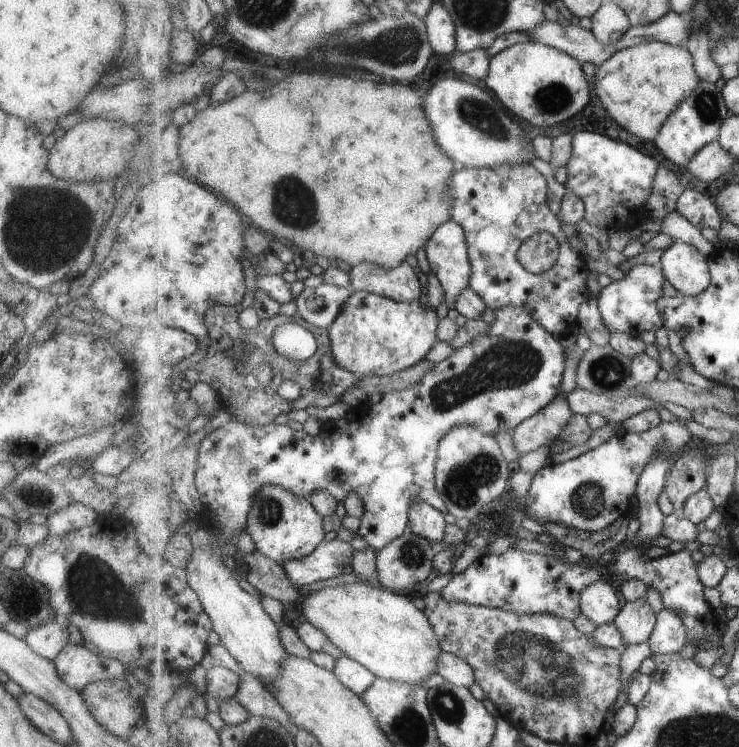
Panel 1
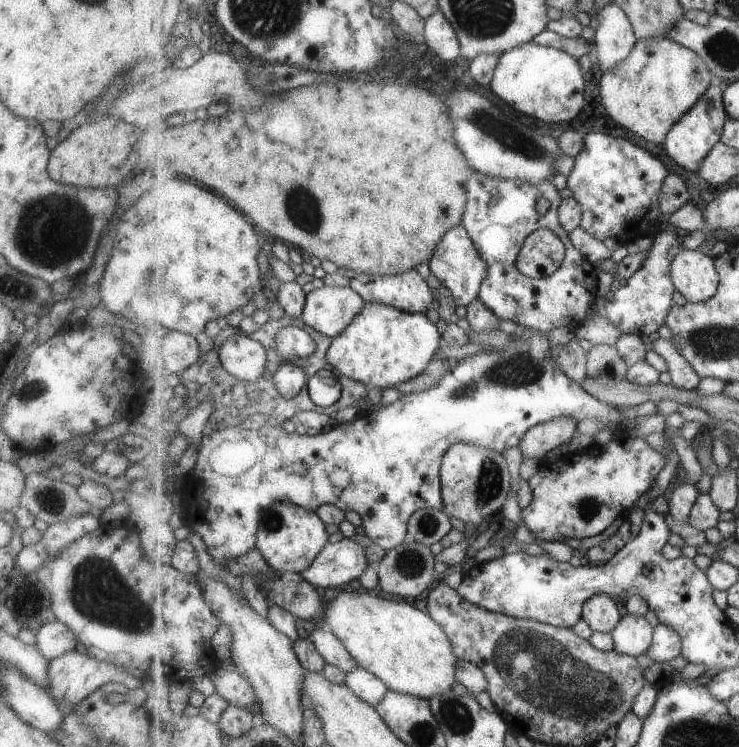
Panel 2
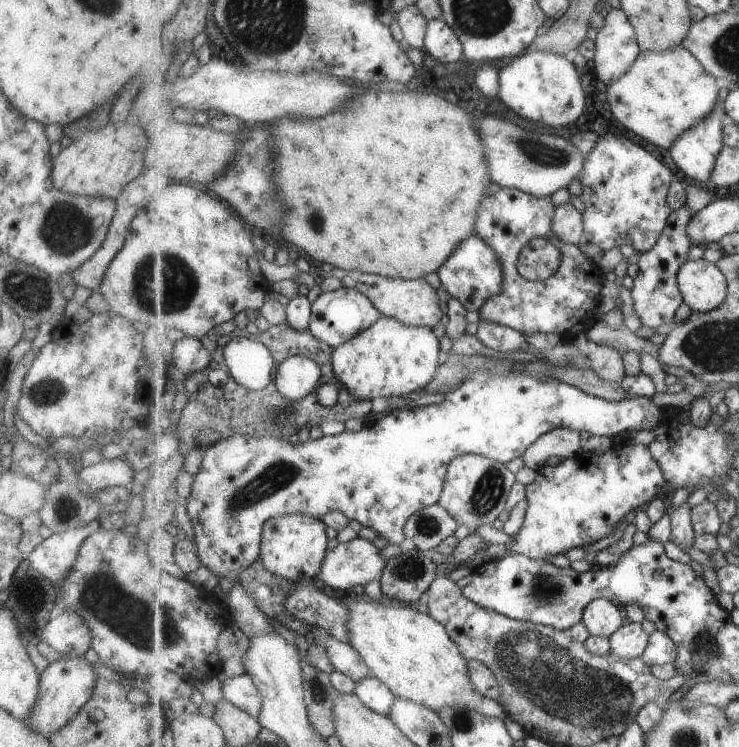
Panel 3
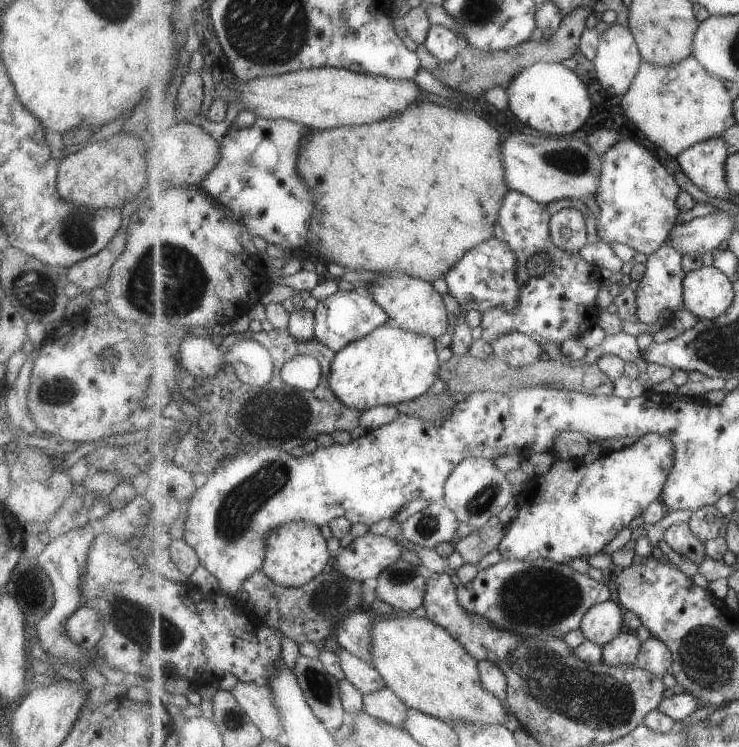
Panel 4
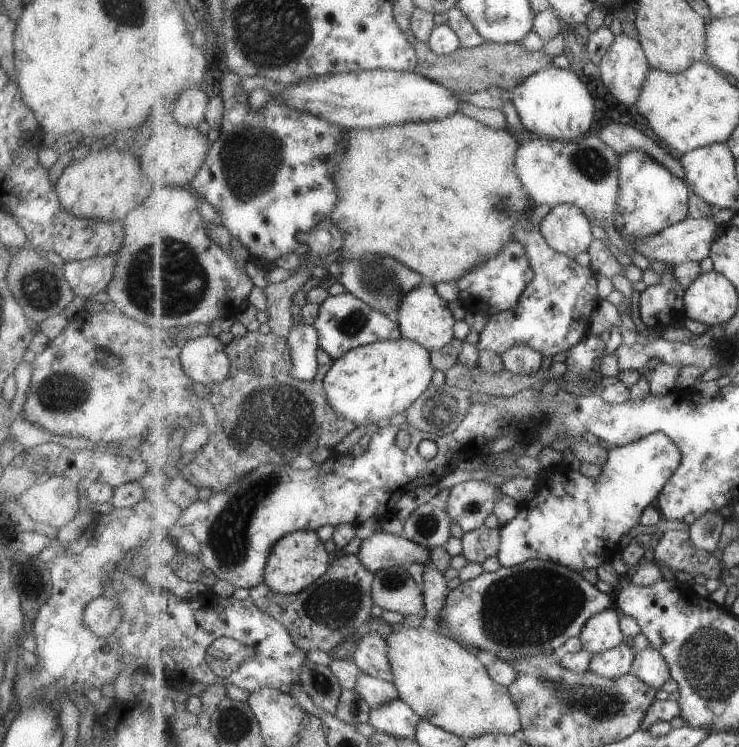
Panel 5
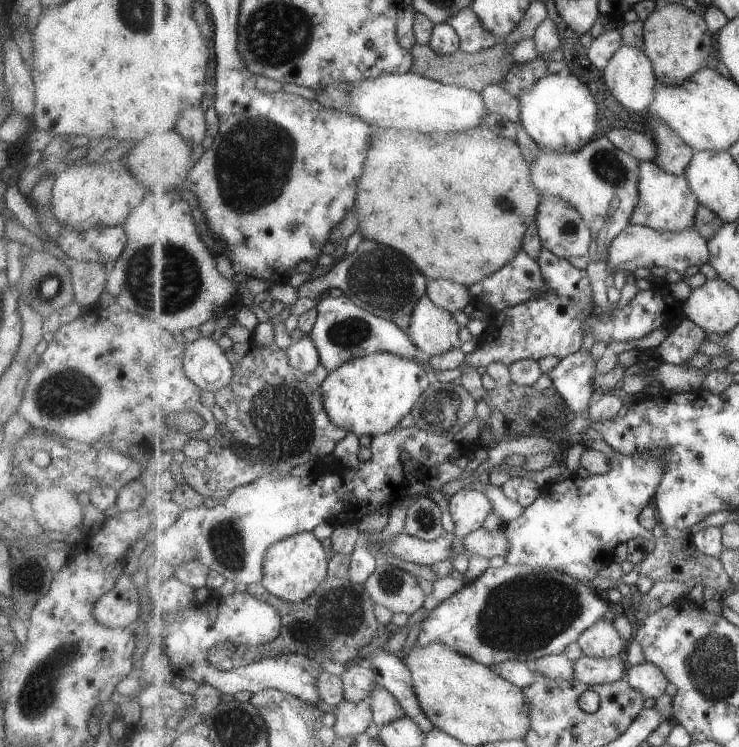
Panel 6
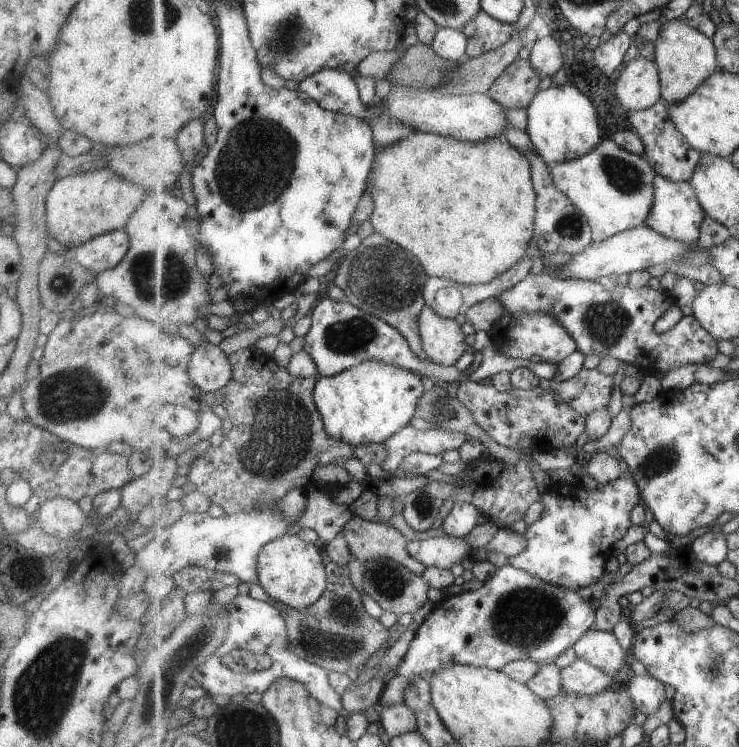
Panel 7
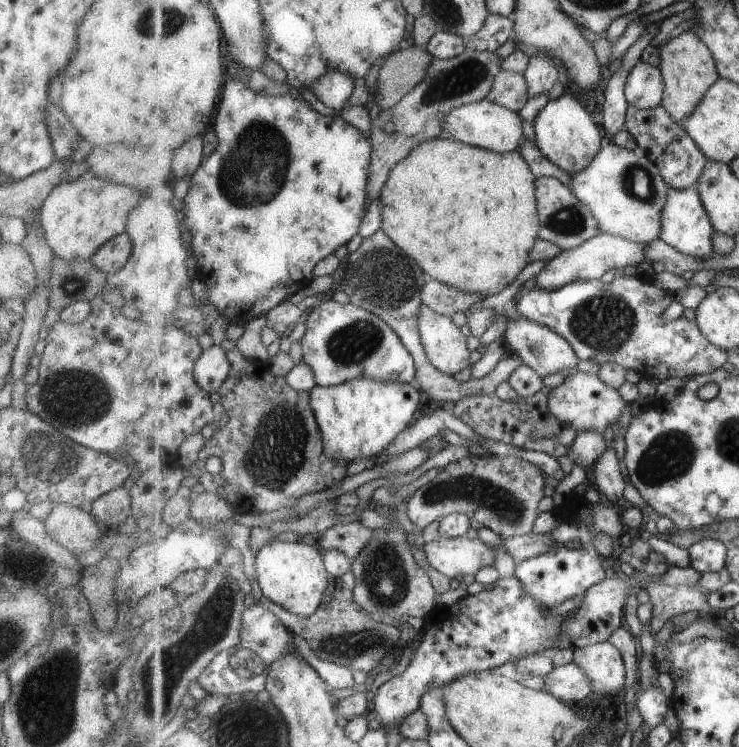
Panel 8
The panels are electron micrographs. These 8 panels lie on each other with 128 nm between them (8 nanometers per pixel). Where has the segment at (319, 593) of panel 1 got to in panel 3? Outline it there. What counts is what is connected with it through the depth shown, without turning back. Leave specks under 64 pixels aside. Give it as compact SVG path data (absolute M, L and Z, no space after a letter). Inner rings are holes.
M350 596L347 605L350 609L348 628L351 630L351 645L363 656L374 675L388 685L398 697L429 706L437 712L445 706L469 706L469 710L477 710L485 716L505 718L507 711L503 704L487 699L473 686L472 679L469 678L468 659L461 654L457 642L449 636L448 630L437 619L422 614L415 606L406 604L401 608L390 607L386 602L375 602L366 597Z

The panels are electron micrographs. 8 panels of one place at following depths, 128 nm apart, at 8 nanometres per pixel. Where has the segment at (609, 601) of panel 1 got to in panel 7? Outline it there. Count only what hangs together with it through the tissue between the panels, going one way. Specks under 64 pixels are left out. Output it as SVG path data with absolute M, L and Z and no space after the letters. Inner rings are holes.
M589 631L574 645L578 656L606 672L619 672L628 663L630 652L620 642L615 632Z

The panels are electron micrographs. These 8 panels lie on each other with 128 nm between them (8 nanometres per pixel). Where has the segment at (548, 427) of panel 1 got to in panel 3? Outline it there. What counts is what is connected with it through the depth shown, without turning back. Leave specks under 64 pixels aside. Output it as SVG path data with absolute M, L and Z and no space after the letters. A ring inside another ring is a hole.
M553 428L545 436L541 436L529 450L523 454L523 460L529 468L540 468L547 464L551 457L562 460L579 455L581 450L581 434L572 428Z

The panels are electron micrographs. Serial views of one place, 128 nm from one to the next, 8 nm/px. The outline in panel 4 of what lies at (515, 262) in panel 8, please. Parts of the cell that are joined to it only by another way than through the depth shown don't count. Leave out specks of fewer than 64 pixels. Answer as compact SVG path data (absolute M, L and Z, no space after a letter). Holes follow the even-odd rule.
M421 100L409 106L409 108L405 110L405 112L401 112L401 114L393 114L393 116L389 116L389 118L377 120L377 122L371 122L371 124L340 126L327 130L308 130L305 137L305 144L303 145L303 148L301 148L299 162L300 174L301 178L305 178L305 182L309 184L309 190L313 190L313 194L317 196L317 208L316 214L312 220L312 232L309 233L309 242L307 247L312 247L317 253L319 253L319 255L321 254L321 256L325 256L328 263L334 262L343 266L345 269L349 268L351 271L391 272L392 274L406 274L410 277L422 278L423 280L429 281L430 283L437 282L439 278L446 278L447 274L453 270L453 266L459 264L459 262L465 258L465 254L467 254L469 250L476 249L480 244L496 238L496 226L500 220L501 206L504 205L505 196L511 192L511 188L509 188L509 182L505 180L505 160L503 159L503 154L501 154L501 144L505 142L506 135L507 134L501 132L500 128L493 126L492 123L483 117L479 111L471 110L468 106L439 106L439 104L428 103L427 101Z

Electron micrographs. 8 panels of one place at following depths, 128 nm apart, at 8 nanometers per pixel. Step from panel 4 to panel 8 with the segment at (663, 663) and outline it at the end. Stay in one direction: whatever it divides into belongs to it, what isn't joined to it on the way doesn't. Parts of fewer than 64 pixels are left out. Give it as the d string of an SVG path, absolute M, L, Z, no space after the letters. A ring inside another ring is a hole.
M650 686L645 691L641 691L636 705L643 723L651 730L660 726L667 716L667 710L671 706L671 698L665 696L665 692L657 686Z

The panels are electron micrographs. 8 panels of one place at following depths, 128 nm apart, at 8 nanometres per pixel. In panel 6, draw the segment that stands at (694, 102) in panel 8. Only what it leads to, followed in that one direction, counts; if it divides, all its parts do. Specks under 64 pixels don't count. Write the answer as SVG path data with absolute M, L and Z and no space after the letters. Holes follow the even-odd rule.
M665 4L656 8L644 22L644 51L652 60L656 76L663 85L683 85L696 72L706 68L716 34L711 34L703 15L678 4Z

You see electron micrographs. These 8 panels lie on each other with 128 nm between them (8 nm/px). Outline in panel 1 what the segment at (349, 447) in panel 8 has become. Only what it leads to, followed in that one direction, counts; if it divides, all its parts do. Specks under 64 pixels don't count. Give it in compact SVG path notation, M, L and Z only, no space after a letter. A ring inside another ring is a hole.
M354 291L348 305L341 310L340 317L329 328L333 358L343 370L360 374L362 377L369 374L392 377L393 374L400 373L401 370L409 370L425 360L427 352L437 344L439 325L437 310L430 304L423 306L419 300L399 302L365 291Z

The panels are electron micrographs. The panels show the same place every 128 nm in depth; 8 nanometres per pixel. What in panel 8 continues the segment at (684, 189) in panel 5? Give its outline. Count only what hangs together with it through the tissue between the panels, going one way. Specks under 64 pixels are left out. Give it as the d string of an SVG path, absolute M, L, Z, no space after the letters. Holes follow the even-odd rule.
M693 186L685 190L669 187L669 198L663 213L660 238L687 256L709 258L715 254L713 236L715 236L715 228L697 187Z

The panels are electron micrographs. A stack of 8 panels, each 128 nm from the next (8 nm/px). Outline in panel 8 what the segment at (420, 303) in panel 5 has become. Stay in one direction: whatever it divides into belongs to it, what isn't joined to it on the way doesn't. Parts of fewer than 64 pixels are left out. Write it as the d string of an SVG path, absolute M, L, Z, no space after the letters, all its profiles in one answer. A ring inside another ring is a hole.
M421 302L418 321L427 356L441 372L455 376L469 367L467 338L451 317L439 314L428 303Z

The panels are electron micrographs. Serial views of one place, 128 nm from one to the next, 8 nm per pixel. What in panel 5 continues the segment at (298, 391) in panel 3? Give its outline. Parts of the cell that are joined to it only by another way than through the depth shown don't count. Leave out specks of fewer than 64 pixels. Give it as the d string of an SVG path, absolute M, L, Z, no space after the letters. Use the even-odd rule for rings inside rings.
M301 321L294 326L287 340L294 361L293 377L312 381L319 368L317 350L320 349L320 339L317 328Z

